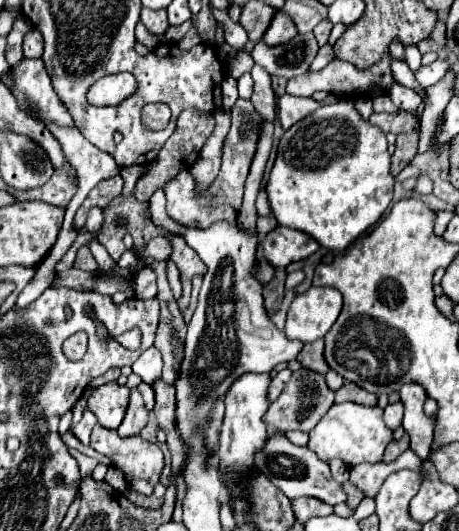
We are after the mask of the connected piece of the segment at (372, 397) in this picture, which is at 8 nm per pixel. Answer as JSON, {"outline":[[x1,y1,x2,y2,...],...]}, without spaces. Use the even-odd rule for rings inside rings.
{"outline":[[346,382,338,392,336,392,336,402,342,404,342,402,360,402,360,404,366,404,366,406,372,406,376,404,376,394,360,388,358,384,354,382]]}

